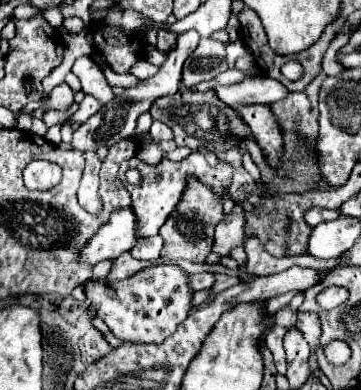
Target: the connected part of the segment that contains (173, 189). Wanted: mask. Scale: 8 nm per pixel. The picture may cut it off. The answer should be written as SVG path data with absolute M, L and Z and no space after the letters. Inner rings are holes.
M192 152L188 158L184 158L182 162L170 162L170 160L162 160L158 166L150 166L150 164L144 164L140 162L138 158L130 158L126 162L122 162L119 167L119 178L126 178L126 170L128 168L136 168L140 174L142 174L142 180L140 184L128 184L128 180L124 180L126 184L126 190L130 192L132 196L132 210L134 210L134 216L138 218L138 236L140 238L146 238L146 236L154 236L158 234L160 226L166 222L166 218L170 216L170 212L174 210L174 206L180 202L180 196L182 196L182 190L186 188L186 176L198 176L200 182L208 184L220 200L224 200L224 188L230 186L230 180L232 180L232 166L226 164L226 162L218 162L218 166L208 166L206 164L206 158L200 154L200 152ZM156 176L160 176L160 182L156 182Z

